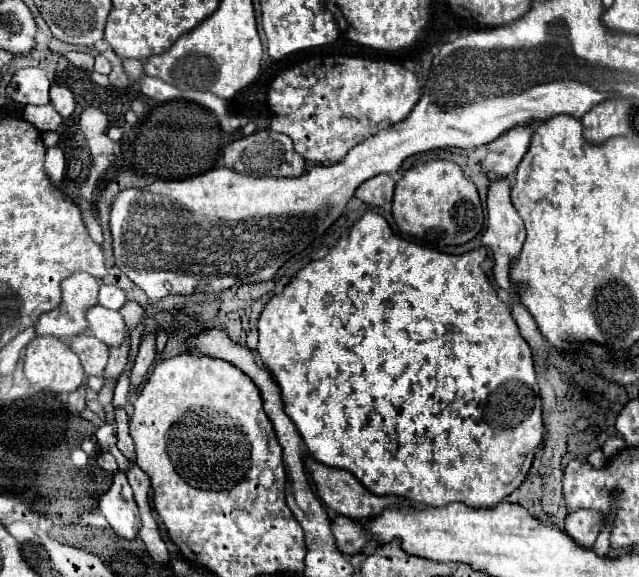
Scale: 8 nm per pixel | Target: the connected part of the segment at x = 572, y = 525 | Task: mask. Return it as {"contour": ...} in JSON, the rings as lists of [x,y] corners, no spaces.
{"contour":[[[578,509],[570,513],[564,521],[564,531],[574,539],[580,547],[592,549],[598,533],[602,529],[602,515],[594,509]]]}

